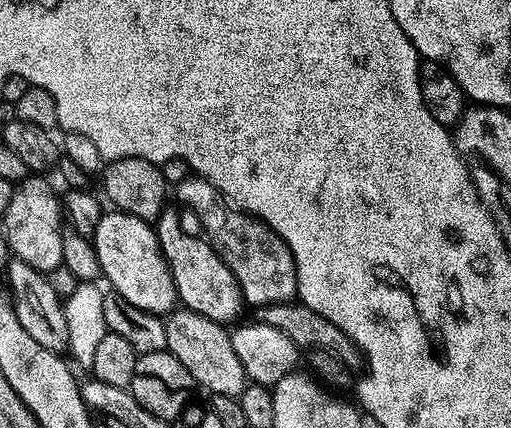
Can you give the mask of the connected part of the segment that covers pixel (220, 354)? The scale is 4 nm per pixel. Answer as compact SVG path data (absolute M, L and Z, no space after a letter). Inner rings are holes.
M177 309L165 319L165 328L167 349L179 357L198 388L206 387L207 392L212 394L240 396L247 380L243 364L231 345L231 331L226 324L211 321L211 317L203 317L194 311Z

